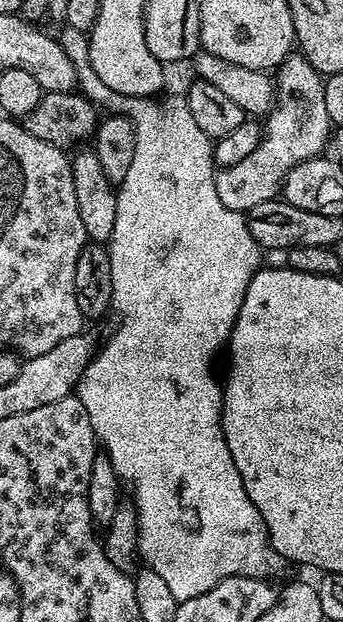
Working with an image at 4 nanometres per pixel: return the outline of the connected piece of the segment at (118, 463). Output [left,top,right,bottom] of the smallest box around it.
[60,26,284,602]

